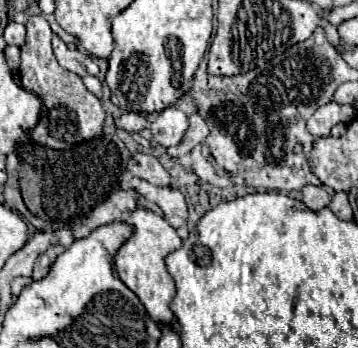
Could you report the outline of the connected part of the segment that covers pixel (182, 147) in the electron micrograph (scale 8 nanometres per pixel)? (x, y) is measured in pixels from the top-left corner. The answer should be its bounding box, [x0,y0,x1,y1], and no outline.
[168,112,208,158]

